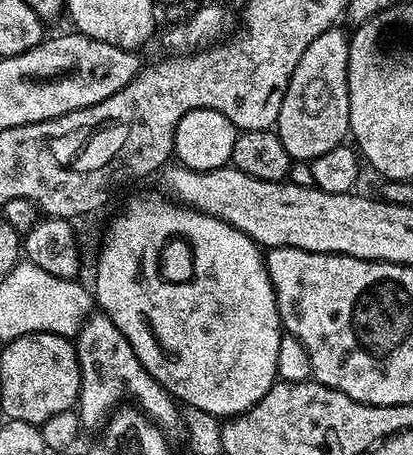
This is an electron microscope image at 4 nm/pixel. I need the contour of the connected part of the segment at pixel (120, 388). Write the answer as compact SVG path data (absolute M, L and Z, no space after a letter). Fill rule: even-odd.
M91 313L84 321L84 325L78 330L76 338L73 340L74 348L78 354L78 364L80 365L80 393L78 394L77 413L78 420L87 432L97 432L110 418L112 412L119 405L129 401L137 406L138 410L150 418L158 428L164 433L171 433L183 426L182 412L174 396L168 394L160 384L146 372L144 365L140 365L140 357L132 353L132 345L128 345L128 337L116 329L114 322L108 316L101 313Z

